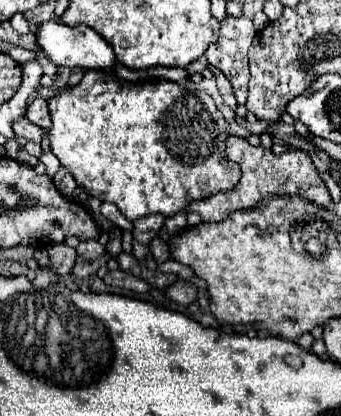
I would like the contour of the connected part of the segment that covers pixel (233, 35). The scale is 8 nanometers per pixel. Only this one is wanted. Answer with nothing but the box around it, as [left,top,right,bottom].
[206,18,256,104]

